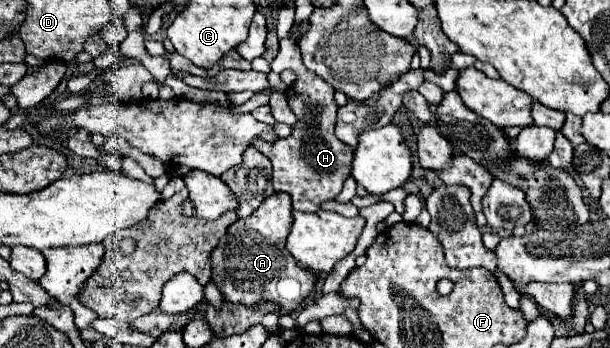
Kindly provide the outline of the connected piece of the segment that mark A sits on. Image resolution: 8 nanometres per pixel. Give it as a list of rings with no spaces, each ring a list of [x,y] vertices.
[[[272,193],[262,201],[262,205],[246,219],[238,219],[226,229],[226,235],[220,239],[216,249],[212,251],[212,281],[218,285],[224,299],[230,303],[262,303],[262,301],[274,301],[282,305],[278,315],[286,315],[294,311],[312,291],[316,283],[316,273],[308,271],[304,267],[298,267],[296,259],[292,259],[290,251],[286,249],[286,237],[292,225],[292,205],[290,197],[286,193]]]

